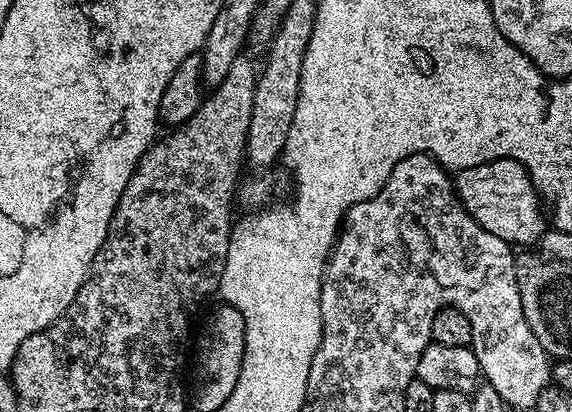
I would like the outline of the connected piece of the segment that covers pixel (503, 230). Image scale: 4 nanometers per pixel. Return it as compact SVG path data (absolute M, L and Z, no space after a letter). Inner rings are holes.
M493 159L487 163L481 163L475 167L464 167L453 176L452 187L456 192L456 198L462 204L463 210L474 218L488 233L500 237L505 243L517 245L517 243L530 243L541 240L543 231L547 230L548 223L542 220L542 213L537 208L540 203L536 196L533 184L529 176L515 159Z

